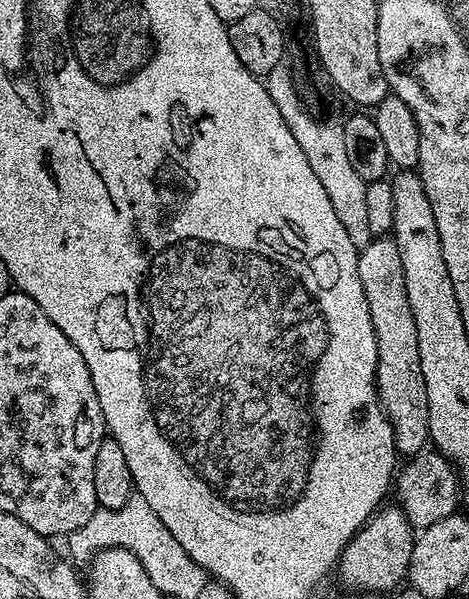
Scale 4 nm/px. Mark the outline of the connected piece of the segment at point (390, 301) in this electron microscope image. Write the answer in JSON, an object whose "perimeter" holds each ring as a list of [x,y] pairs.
{"perimeter":[[[393,238],[371,239],[367,248],[358,254],[360,286],[364,286],[364,298],[372,330],[376,336],[376,387],[378,402],[386,410],[386,417],[394,431],[394,446],[406,458],[413,458],[427,447],[430,439],[428,430],[428,390],[424,386],[424,373],[420,370],[420,346],[416,346],[416,322],[412,318],[412,306],[408,306],[408,290],[404,286],[404,266],[400,266],[400,250]]]}

